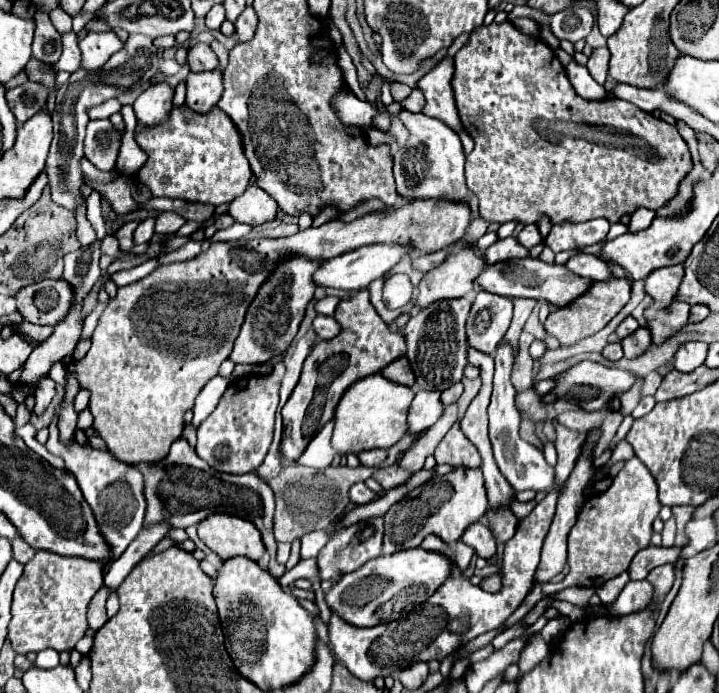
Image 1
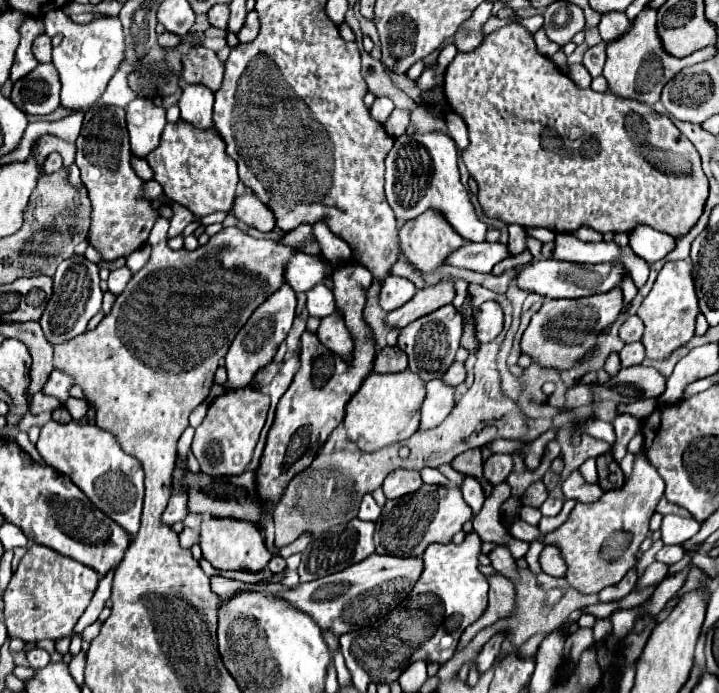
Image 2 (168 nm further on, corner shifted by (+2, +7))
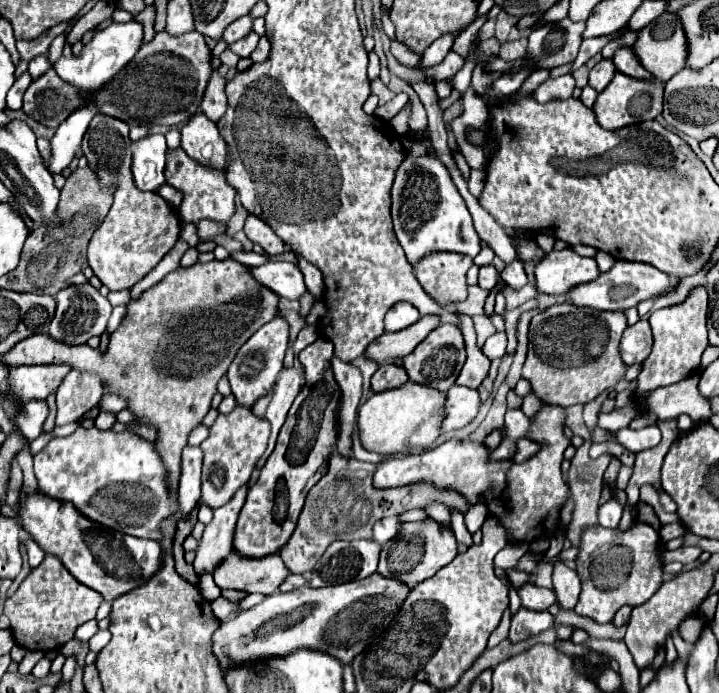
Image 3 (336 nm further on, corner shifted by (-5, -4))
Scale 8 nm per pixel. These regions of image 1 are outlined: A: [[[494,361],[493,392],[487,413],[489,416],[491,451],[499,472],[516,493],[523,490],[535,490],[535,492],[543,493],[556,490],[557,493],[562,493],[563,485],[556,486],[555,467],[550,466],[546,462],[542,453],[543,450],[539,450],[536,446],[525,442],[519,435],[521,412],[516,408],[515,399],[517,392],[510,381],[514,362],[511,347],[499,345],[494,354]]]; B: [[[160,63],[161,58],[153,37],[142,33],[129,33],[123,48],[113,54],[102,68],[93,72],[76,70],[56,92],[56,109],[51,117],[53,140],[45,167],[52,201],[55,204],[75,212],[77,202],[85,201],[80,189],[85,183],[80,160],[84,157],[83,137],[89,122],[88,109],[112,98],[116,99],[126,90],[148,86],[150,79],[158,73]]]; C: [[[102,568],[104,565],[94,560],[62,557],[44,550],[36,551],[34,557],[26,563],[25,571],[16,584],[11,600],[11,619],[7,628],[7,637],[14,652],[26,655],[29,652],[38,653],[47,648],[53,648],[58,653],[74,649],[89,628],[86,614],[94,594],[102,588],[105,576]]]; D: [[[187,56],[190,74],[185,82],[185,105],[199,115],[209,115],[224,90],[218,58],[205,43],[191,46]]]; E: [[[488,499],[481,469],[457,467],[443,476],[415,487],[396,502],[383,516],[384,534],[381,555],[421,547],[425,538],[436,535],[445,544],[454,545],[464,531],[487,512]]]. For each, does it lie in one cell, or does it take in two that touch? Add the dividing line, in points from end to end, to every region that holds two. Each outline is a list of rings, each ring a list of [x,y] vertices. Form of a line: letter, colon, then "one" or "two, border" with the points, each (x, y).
A: one
B: one
C: one
D: two, border (218, 69), (192, 71), (190, 73)
E: one

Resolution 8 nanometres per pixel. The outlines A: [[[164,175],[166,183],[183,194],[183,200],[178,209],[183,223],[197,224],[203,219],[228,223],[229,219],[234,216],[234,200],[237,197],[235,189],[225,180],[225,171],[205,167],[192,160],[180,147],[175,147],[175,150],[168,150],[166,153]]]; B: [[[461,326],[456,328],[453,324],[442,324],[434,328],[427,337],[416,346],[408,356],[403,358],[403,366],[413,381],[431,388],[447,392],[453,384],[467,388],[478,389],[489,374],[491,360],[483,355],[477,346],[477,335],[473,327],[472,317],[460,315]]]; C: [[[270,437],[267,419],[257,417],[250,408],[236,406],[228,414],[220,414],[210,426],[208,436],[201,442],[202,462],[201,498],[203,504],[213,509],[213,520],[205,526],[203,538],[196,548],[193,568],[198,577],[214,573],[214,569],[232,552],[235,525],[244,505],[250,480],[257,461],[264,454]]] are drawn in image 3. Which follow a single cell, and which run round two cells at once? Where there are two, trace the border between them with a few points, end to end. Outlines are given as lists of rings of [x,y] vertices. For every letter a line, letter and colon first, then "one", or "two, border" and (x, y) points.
A: one
B: two, border (460, 328), (465, 357), (456, 383)
C: two, border (246, 484), (229, 499), (213, 511)

